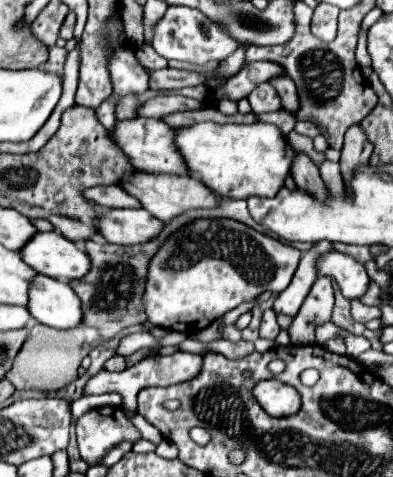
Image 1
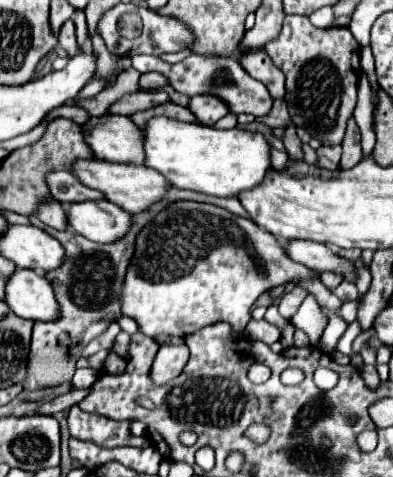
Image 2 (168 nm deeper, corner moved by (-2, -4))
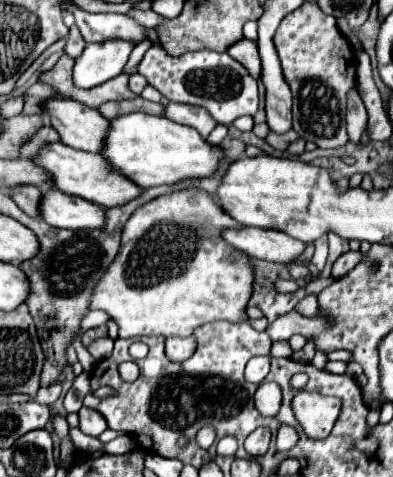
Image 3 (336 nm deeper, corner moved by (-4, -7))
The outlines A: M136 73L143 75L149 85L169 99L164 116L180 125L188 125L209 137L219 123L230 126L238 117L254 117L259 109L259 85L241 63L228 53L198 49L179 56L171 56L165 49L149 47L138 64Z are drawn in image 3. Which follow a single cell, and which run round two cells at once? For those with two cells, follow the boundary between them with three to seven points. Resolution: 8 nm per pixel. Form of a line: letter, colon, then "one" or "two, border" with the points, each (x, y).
A: two, border (170, 102), (174, 101), (201, 106), (218, 123)

